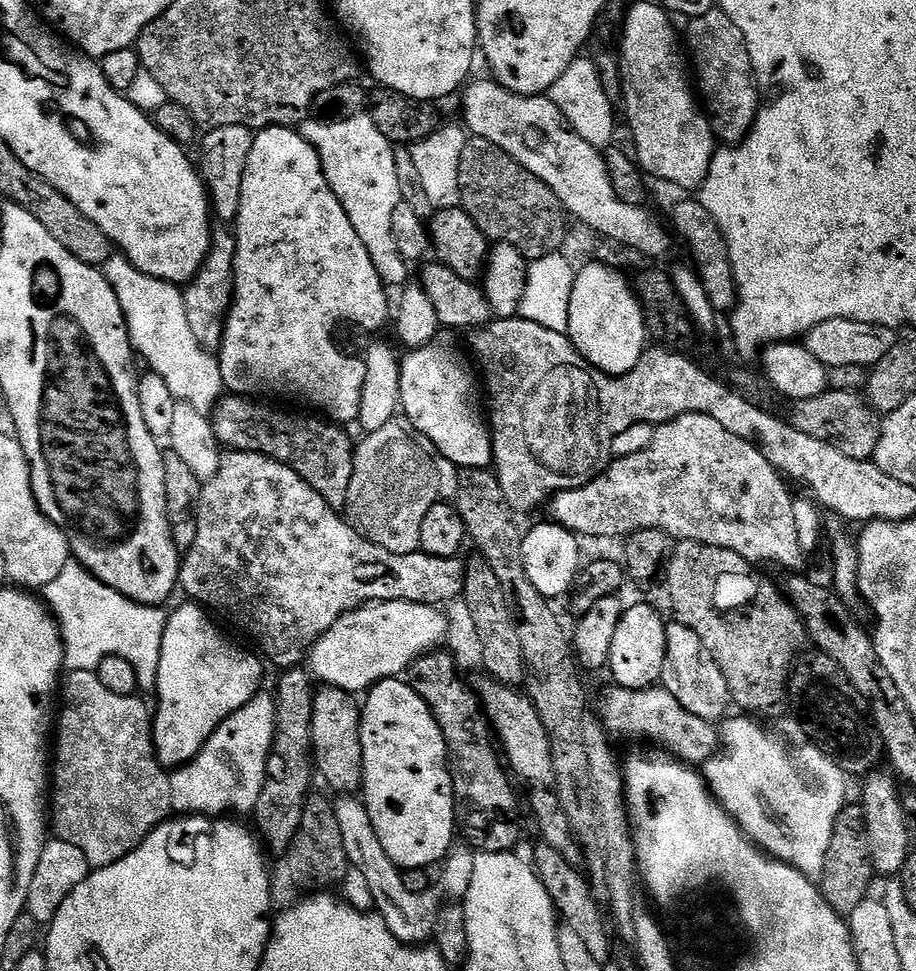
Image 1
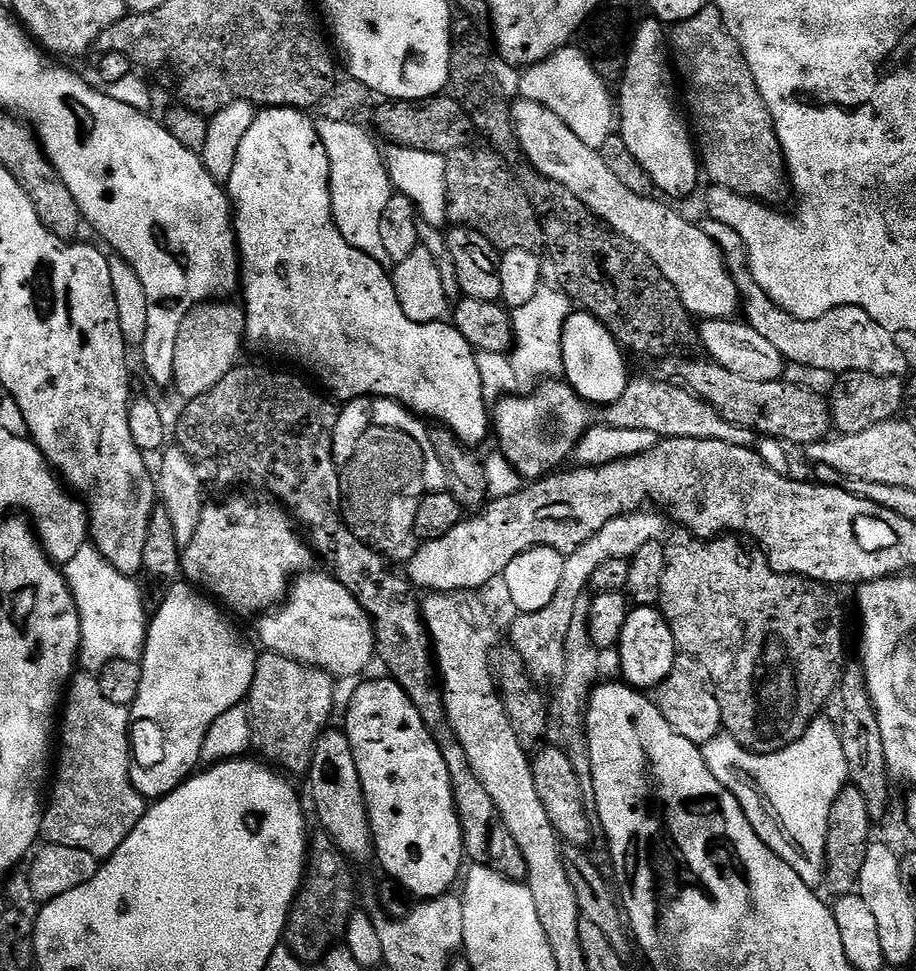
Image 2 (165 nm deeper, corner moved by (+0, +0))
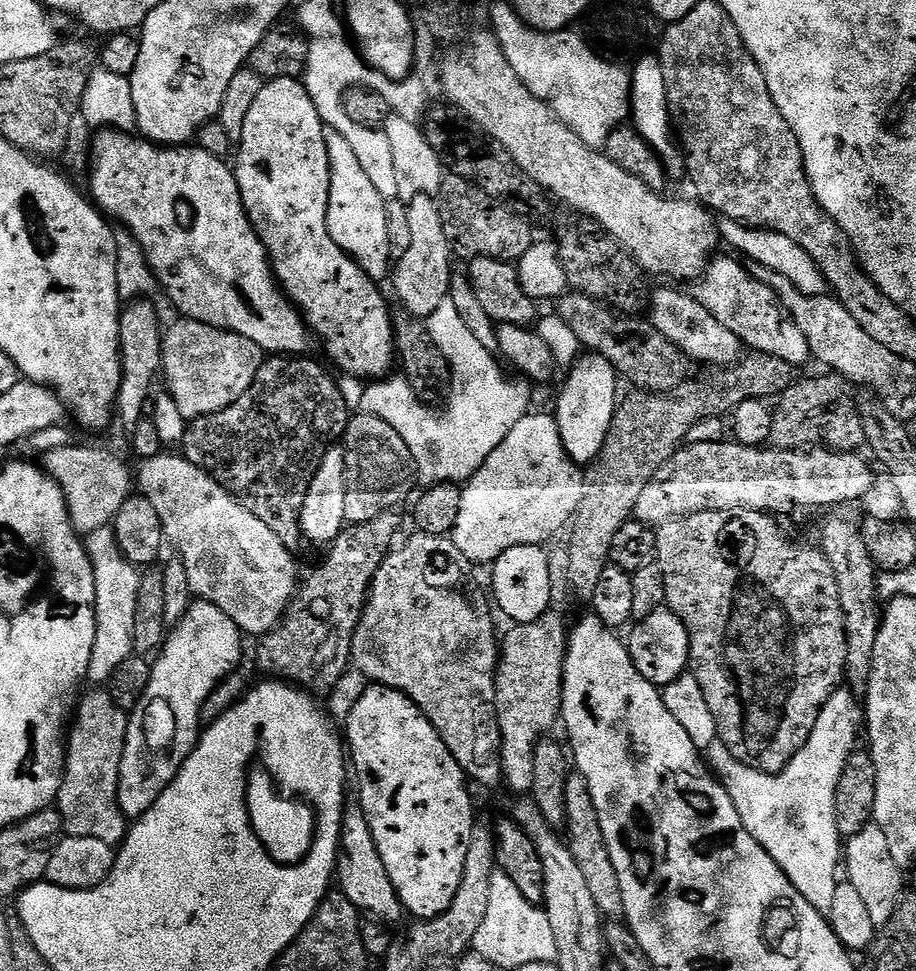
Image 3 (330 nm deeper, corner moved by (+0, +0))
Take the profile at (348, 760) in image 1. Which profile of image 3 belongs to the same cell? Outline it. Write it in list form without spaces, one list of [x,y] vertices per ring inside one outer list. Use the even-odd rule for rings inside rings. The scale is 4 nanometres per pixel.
[[[356,802],[349,803],[344,809],[344,821],[340,827],[340,853],[336,857],[334,876],[344,898],[365,917],[379,920],[385,926],[393,926],[400,919],[405,919],[406,913],[398,898],[398,890],[394,890],[394,882],[390,882],[390,874],[386,874],[386,865],[382,862],[382,854],[378,854],[378,846],[374,846],[370,822],[366,822],[366,814]]]

